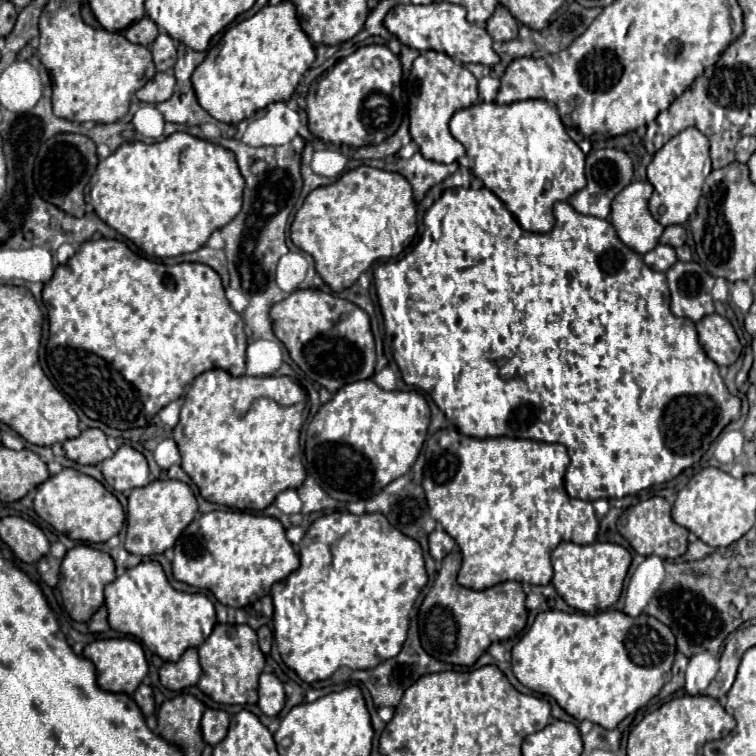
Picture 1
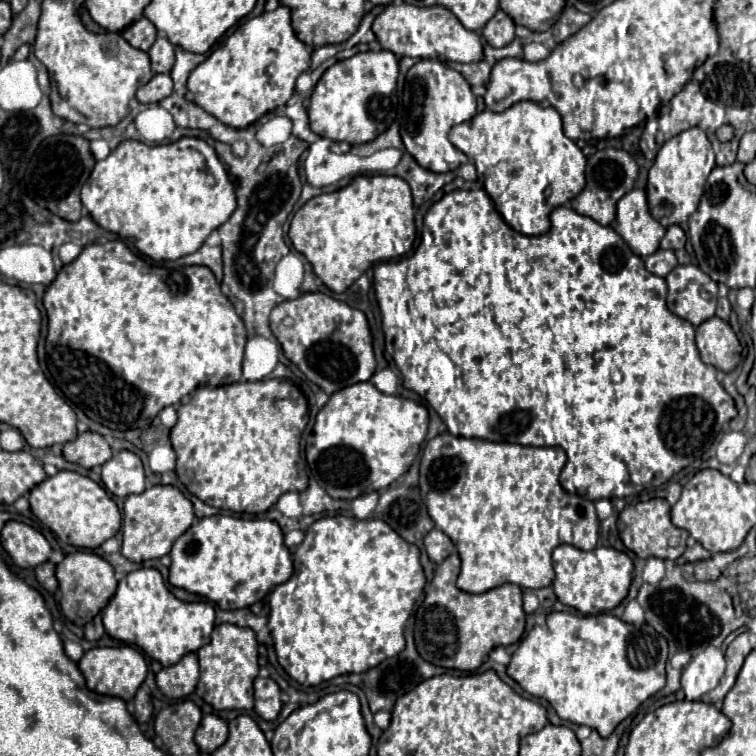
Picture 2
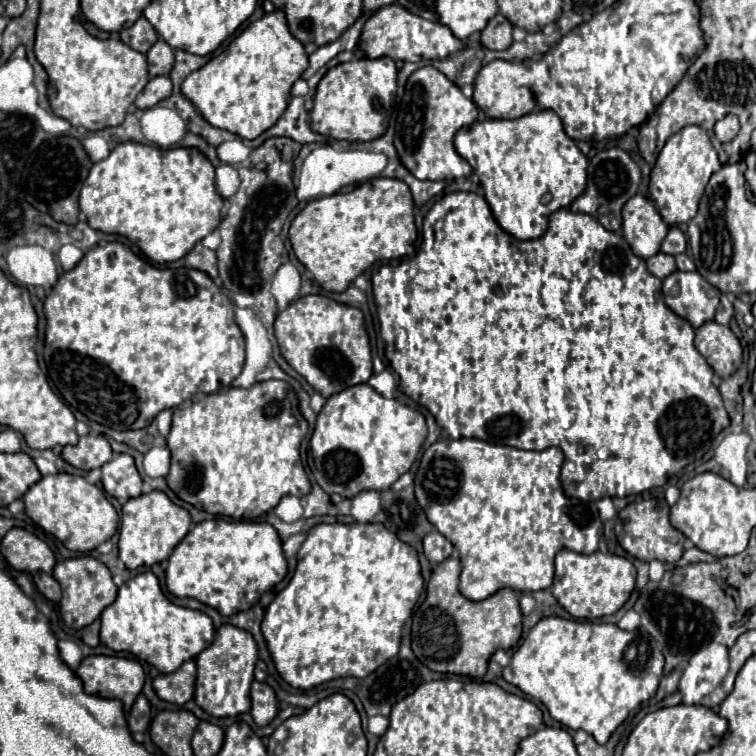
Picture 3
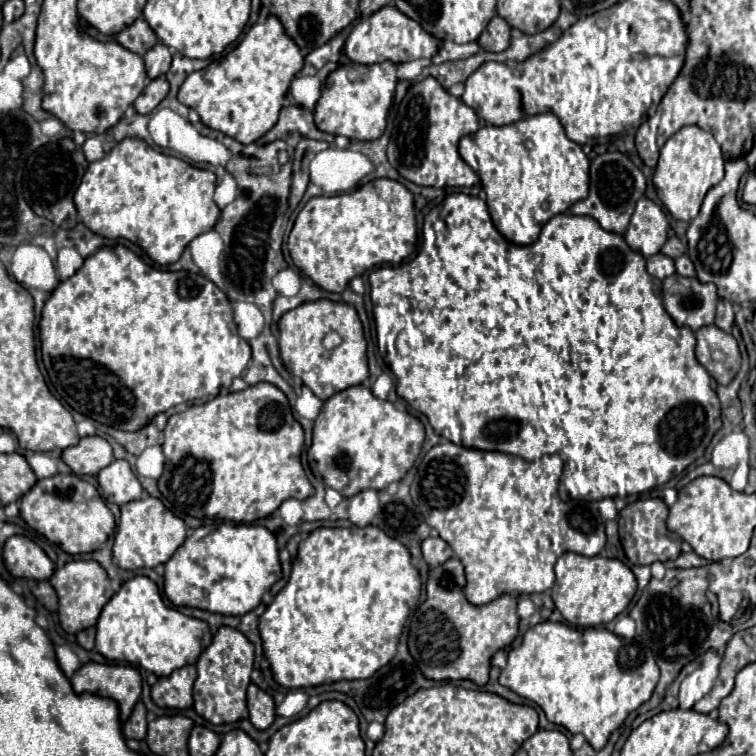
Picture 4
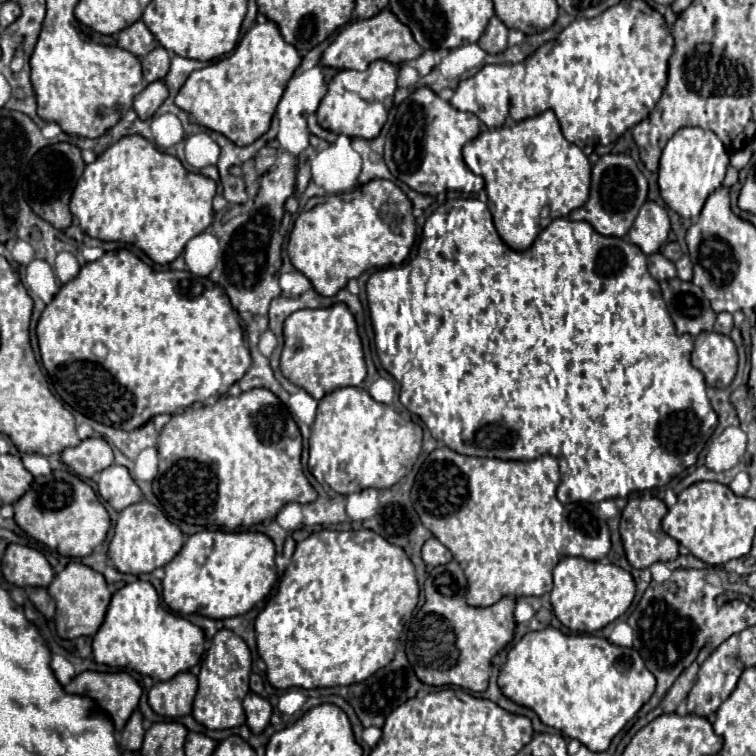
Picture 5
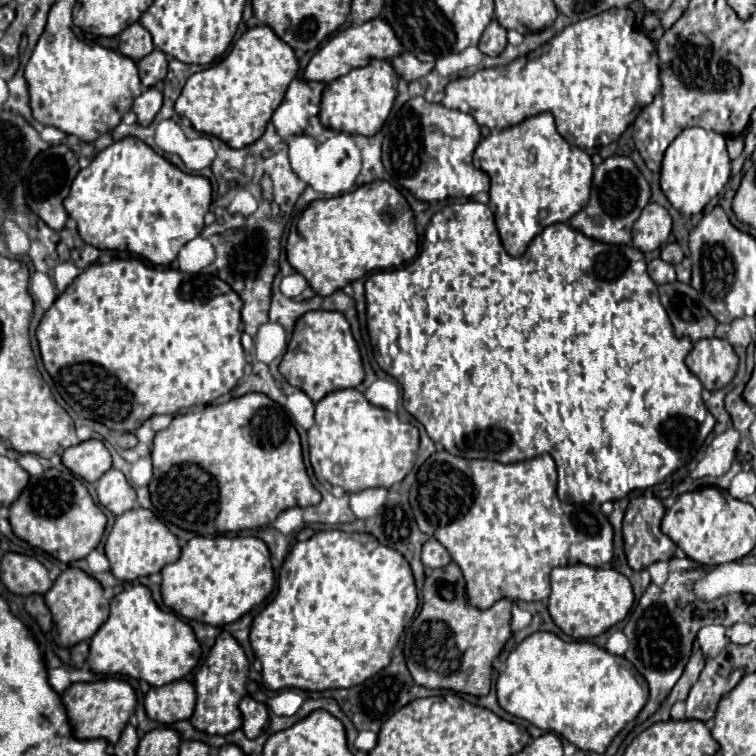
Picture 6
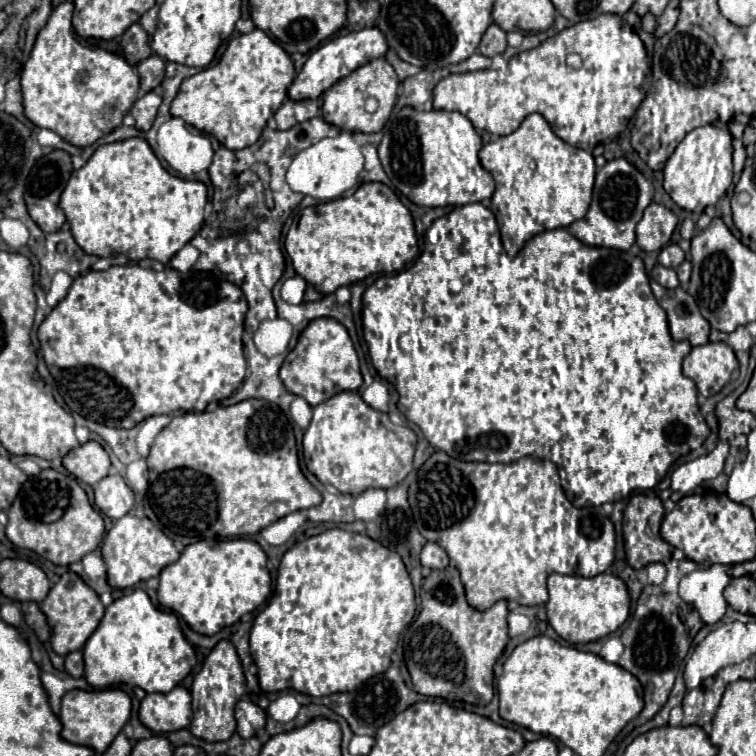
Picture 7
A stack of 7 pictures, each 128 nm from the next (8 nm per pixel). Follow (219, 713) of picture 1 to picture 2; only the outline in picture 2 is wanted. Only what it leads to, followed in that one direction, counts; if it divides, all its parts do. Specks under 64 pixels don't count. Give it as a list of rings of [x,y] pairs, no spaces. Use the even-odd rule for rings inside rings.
[[[208,714],[202,718],[196,730],[196,744],[200,746],[200,750],[212,752],[218,746],[222,746],[226,738],[228,738],[228,724],[220,716]]]

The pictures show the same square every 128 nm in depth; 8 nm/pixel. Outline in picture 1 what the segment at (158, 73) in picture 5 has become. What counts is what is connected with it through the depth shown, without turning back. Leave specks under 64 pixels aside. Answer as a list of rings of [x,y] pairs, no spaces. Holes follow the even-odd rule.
[[[160,34],[152,46],[150,46],[152,54],[154,54],[154,64],[156,64],[156,70],[158,72],[166,72],[170,70],[174,64],[176,64],[176,46],[172,42],[172,38],[168,34]]]

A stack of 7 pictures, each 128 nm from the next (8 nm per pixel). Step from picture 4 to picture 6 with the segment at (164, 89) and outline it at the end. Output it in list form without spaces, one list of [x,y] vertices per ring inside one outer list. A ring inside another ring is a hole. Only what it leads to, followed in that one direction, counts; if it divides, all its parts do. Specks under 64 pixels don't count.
[[[158,88],[144,90],[134,100],[134,106],[132,106],[132,110],[138,116],[138,124],[142,124],[142,126],[150,126],[160,108],[162,108],[162,92]]]

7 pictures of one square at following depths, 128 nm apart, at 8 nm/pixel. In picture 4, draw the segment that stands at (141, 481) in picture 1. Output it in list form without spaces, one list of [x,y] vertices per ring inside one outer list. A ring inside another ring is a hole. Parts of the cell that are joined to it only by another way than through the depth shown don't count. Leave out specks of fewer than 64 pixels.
[[[112,460],[112,464],[100,470],[98,482],[104,498],[118,506],[142,496],[142,486],[134,476],[128,460]]]

